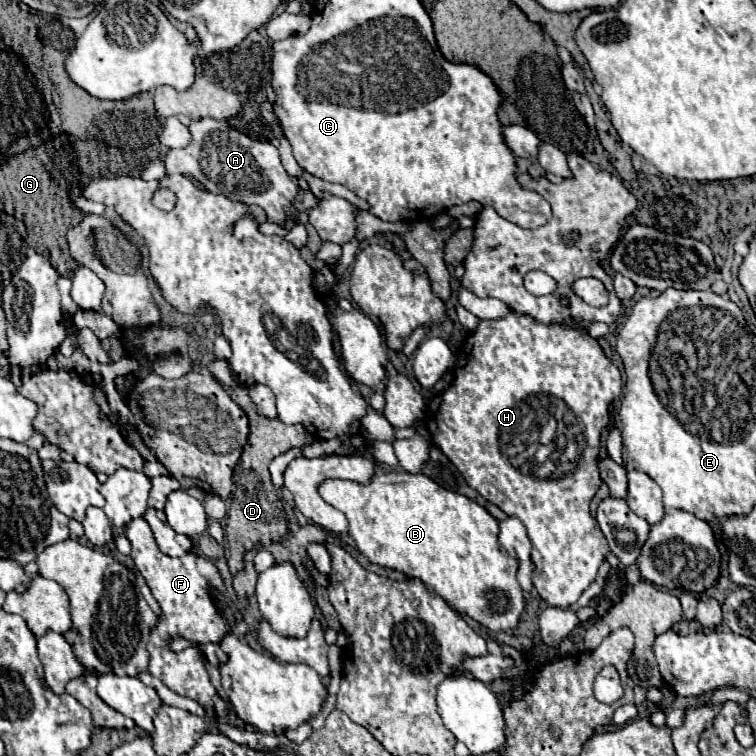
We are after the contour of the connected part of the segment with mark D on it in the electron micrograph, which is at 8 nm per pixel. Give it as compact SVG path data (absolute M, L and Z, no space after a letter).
M238 385L230 391L232 401L236 401L248 415L248 423L250 423L250 433L248 433L248 443L242 451L242 457L234 469L234 487L232 487L232 505L228 511L228 525L226 525L226 539L230 543L230 559L228 559L228 567L230 573L234 575L236 571L242 569L242 555L254 547L256 543L270 543L270 541L278 541L288 533L288 525L286 525L286 515L284 515L284 503L280 501L278 491L274 489L272 481L270 481L270 473L268 473L268 465L274 457L286 453L292 447L302 447L302 445L310 445L314 441L314 437L302 427L302 425L284 425L280 419L264 419L256 413L250 397L248 397L248 389Z

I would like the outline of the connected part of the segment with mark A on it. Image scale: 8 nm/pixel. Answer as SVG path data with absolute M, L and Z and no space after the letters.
M210 117L192 121L188 129L192 133L192 141L184 149L170 149L166 157L168 175L192 175L206 187L206 191L226 195L248 205L258 205L266 211L268 221L294 227L288 215L296 213L292 201L298 195L298 181L286 173L278 149L272 143L254 141L248 135L232 129L226 121L216 121Z

